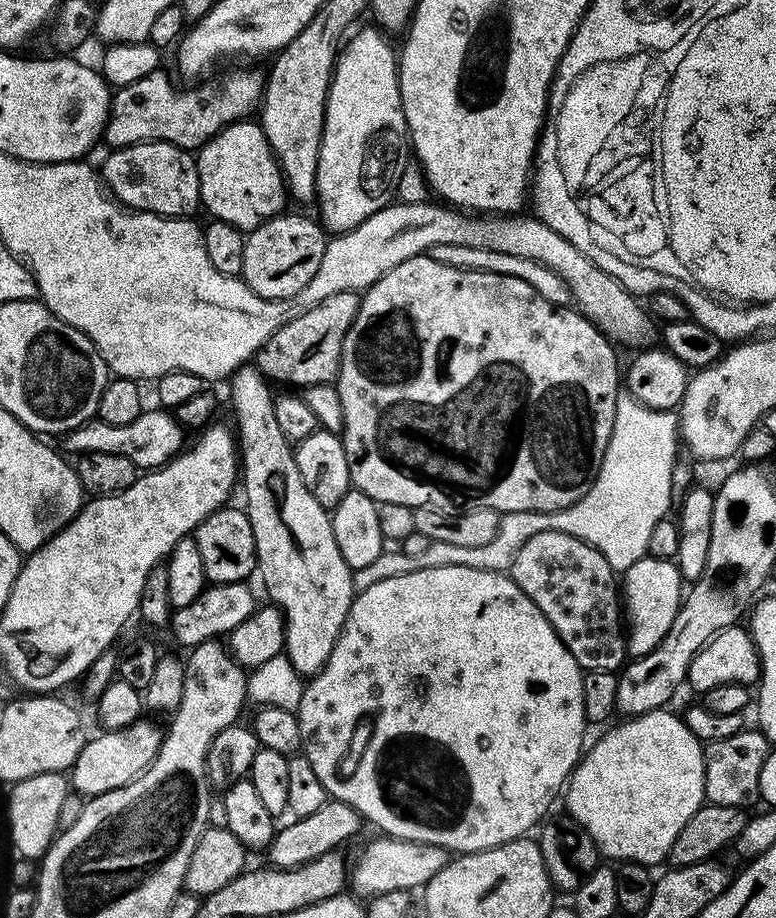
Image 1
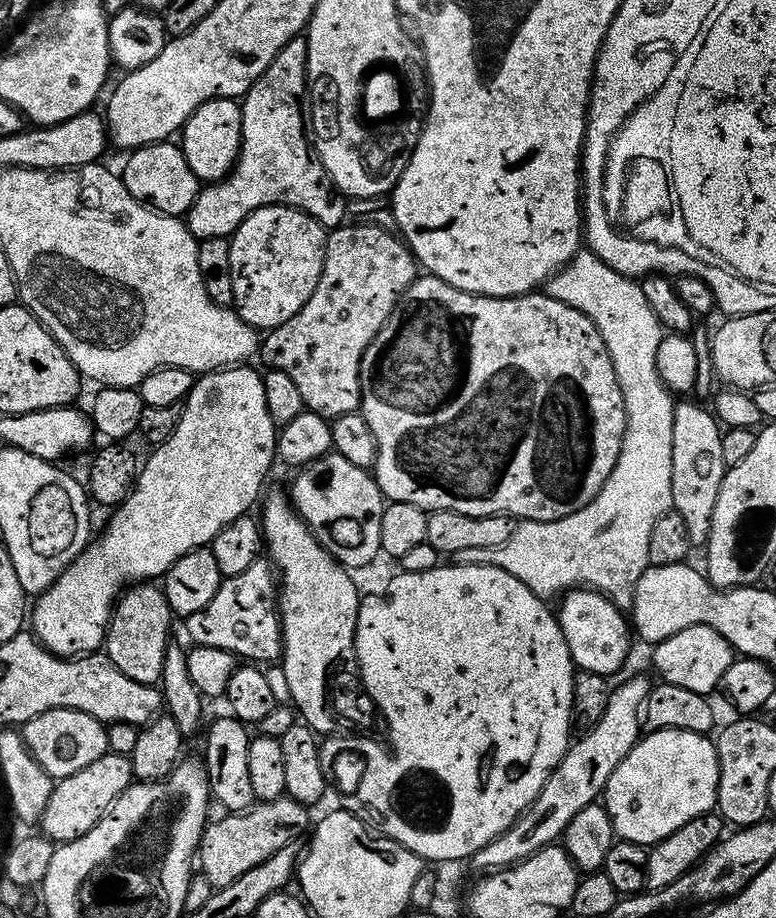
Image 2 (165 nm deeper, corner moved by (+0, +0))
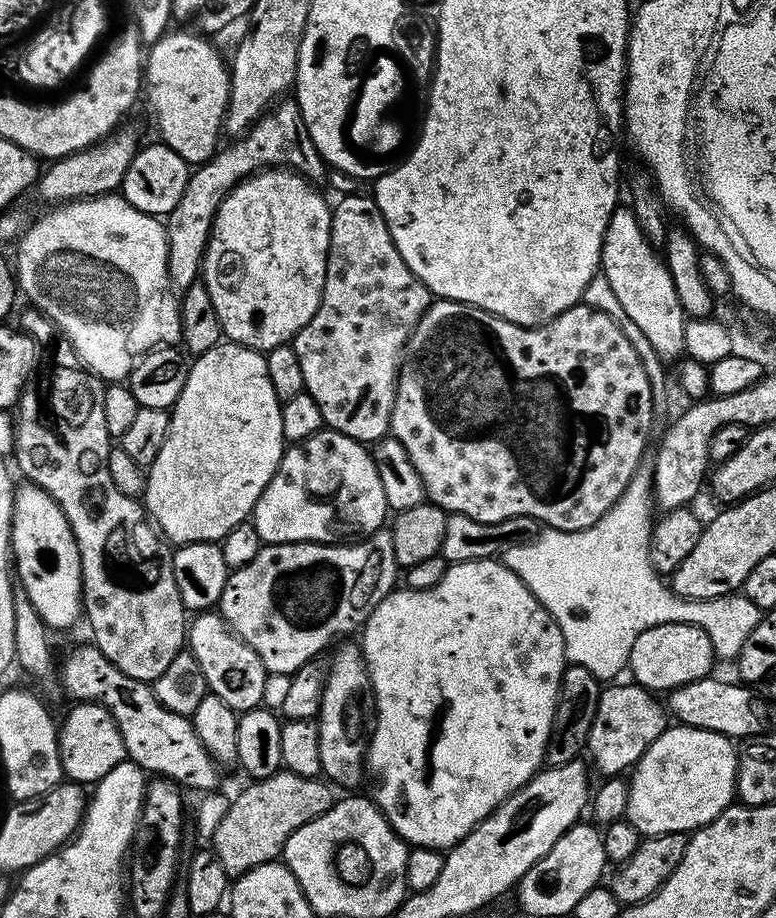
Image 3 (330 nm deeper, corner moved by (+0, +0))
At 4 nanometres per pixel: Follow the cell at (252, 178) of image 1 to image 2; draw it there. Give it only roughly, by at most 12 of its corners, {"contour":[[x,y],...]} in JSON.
{"contour":[[202,102],[178,143],[190,170],[215,182],[236,165],[240,104]]}

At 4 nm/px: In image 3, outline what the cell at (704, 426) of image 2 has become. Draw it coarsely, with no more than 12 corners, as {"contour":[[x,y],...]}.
{"contour":[[631,207],[612,212],[599,271],[661,360],[684,352],[674,278]]}

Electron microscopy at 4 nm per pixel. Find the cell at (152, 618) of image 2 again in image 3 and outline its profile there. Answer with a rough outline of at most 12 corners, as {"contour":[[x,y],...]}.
{"contour":[[51,320],[14,461],[70,522],[91,643],[156,681],[186,644],[173,549],[110,478],[105,381]]}

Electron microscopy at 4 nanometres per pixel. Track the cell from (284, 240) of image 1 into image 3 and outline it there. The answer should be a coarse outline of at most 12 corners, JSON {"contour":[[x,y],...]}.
{"contour":[[291,170],[218,206],[202,282],[267,353],[320,305],[332,208]]}

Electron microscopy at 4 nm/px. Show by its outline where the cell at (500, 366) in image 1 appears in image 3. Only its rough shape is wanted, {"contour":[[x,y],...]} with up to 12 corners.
{"contour":[[436,298],[390,436],[425,497],[586,530],[652,432],[624,328]]}

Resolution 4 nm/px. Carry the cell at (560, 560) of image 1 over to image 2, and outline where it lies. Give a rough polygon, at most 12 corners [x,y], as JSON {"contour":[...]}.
{"contour":[[570,588],[560,623],[579,671],[609,678],[630,624],[610,596]]}

